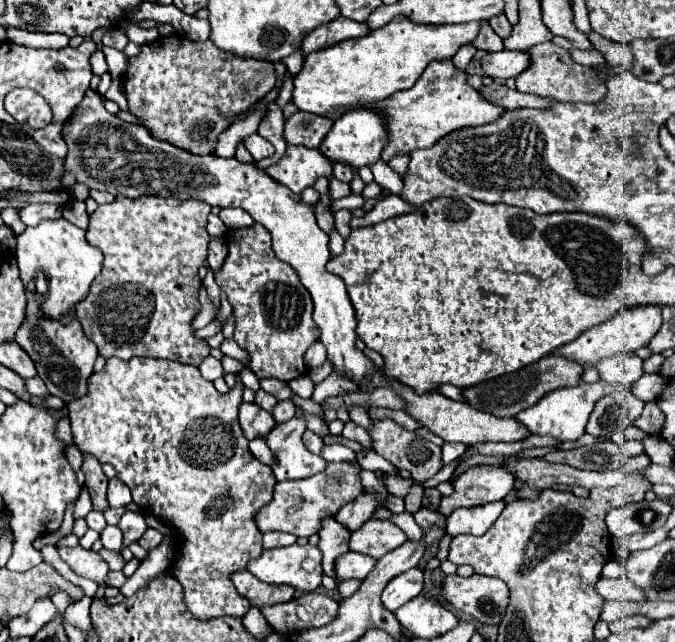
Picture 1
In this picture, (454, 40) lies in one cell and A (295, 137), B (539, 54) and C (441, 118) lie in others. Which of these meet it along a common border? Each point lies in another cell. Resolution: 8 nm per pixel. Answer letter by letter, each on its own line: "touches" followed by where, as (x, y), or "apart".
A: touches (310, 112)
B: apart
C: touches (405, 88)

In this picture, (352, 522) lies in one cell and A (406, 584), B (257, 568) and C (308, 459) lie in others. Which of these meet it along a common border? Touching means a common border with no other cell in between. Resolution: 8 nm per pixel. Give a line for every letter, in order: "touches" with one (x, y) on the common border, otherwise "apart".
A: apart
B: apart
C: apart

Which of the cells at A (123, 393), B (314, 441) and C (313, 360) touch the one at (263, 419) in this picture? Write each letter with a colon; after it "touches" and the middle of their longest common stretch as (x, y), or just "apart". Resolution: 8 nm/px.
A: touches (240, 425)
B: apart
C: apart

